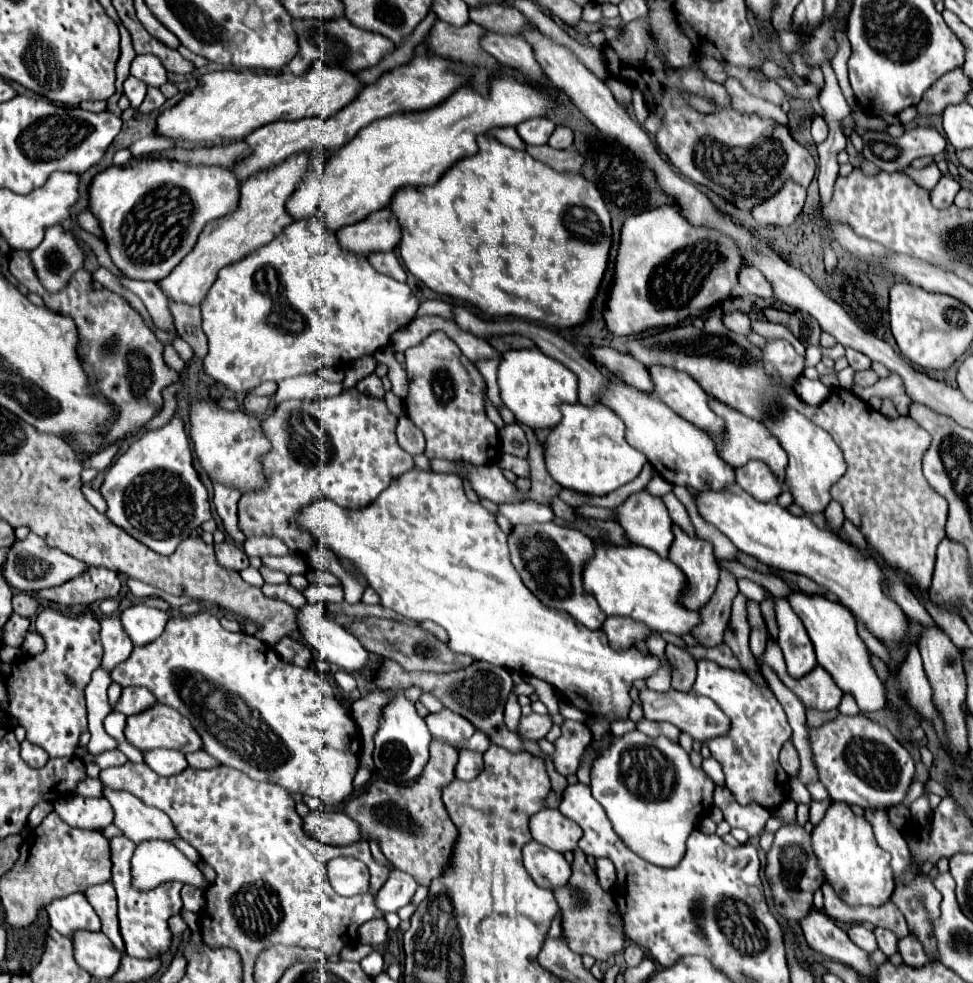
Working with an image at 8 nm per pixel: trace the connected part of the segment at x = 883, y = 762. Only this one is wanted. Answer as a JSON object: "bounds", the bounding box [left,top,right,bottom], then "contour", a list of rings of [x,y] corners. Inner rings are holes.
{"bounds":[810,714,914,810],"contour":[[[864,714],[838,716],[822,728],[810,730],[810,744],[820,782],[828,788],[832,800],[860,804],[866,810],[888,810],[904,802],[914,778],[914,760],[888,728]]]}

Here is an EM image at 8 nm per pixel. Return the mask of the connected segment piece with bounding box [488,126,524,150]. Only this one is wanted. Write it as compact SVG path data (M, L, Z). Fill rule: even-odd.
M496 126L496 128L490 128L488 134L496 136L500 142L504 142L504 144L508 144L508 146L514 146L514 148L518 148L518 150L524 150L524 142L522 142L522 138L516 134L516 130L514 130L512 126L504 126L504 128Z

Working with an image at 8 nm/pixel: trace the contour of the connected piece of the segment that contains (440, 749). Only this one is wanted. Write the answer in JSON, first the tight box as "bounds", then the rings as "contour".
{"bounds":[346,740,458,886],"contour":[[[434,740],[434,744],[430,746],[430,762],[426,764],[424,772],[414,784],[410,786],[370,786],[370,788],[366,786],[366,790],[358,798],[346,804],[346,814],[352,816],[360,824],[364,840],[378,838],[382,854],[394,864],[394,868],[408,872],[410,876],[414,876],[418,884],[424,884],[424,886],[428,886],[434,878],[440,878],[444,870],[448,868],[448,864],[452,862],[458,828],[450,820],[448,810],[442,802],[442,788],[454,780],[456,762],[458,762],[458,750],[446,742]]]}

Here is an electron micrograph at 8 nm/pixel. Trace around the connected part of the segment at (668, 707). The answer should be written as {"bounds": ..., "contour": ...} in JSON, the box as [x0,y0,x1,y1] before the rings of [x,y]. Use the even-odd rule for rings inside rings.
{"bounds":[640,688,730,742],"contour":[[[646,688],[646,690],[640,692],[644,716],[648,720],[670,722],[678,730],[686,732],[692,740],[698,740],[698,742],[708,742],[712,738],[718,738],[718,736],[726,736],[728,734],[728,730],[730,730],[730,718],[710,698],[698,696],[694,692],[678,692],[674,688],[670,688],[670,690],[672,692],[654,692],[654,690],[648,690]]]}

